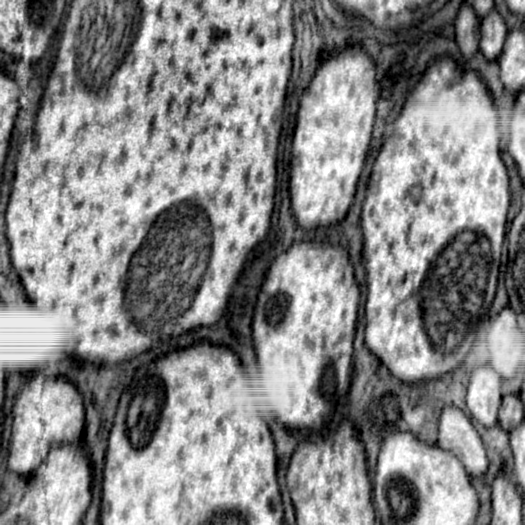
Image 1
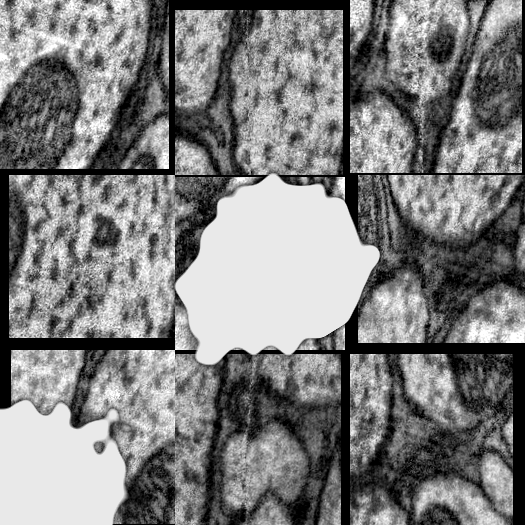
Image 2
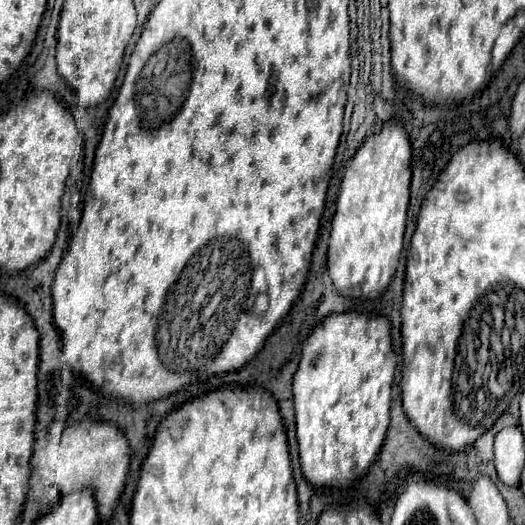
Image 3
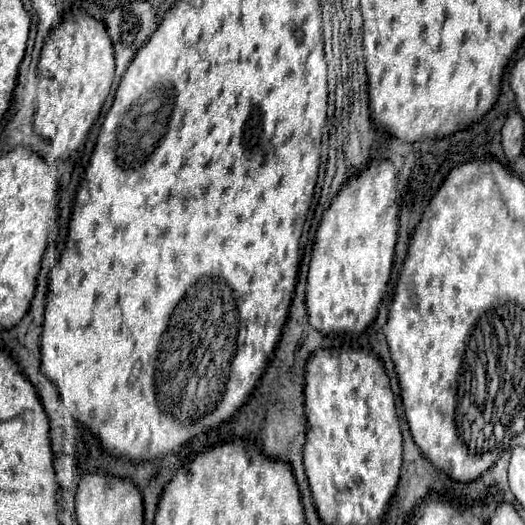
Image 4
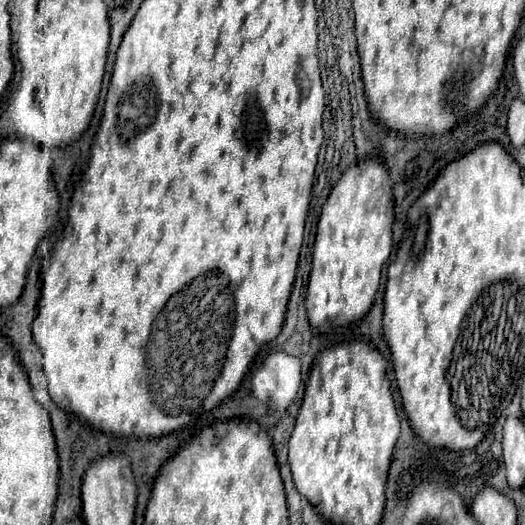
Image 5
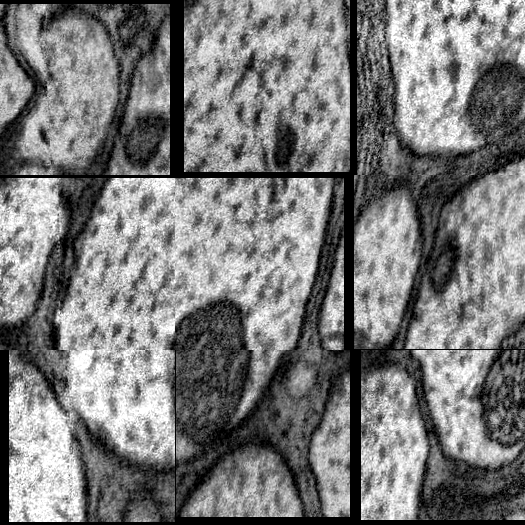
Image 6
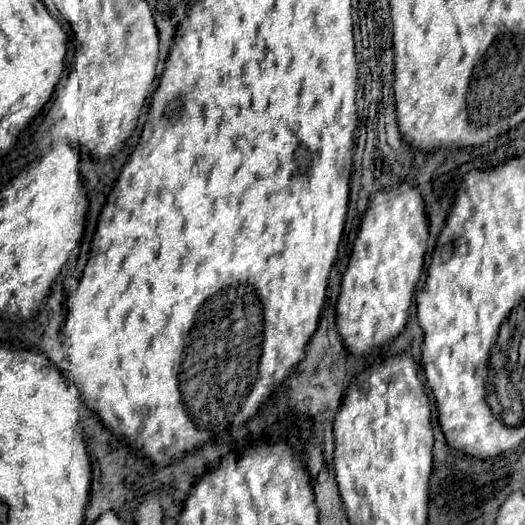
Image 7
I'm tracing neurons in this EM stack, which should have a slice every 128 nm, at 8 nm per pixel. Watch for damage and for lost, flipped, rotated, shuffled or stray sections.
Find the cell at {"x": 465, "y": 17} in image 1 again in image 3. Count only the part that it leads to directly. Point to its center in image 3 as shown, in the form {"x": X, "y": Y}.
{"x": 523, "y": 106}

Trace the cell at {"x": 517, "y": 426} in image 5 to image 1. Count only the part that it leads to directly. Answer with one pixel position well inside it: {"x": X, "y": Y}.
{"x": 484, "y": 395}

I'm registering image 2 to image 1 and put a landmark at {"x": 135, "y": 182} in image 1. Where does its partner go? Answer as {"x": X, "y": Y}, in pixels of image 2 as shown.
{"x": 0, "y": 33}

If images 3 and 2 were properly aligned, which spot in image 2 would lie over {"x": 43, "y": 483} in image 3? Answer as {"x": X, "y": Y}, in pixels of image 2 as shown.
{"x": 232, "y": 512}

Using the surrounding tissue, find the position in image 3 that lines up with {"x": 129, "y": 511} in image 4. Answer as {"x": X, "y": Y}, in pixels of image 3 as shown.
{"x": 122, "y": 468}

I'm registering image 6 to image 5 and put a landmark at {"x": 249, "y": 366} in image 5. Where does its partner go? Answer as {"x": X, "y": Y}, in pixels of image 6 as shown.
{"x": 266, "y": 370}

